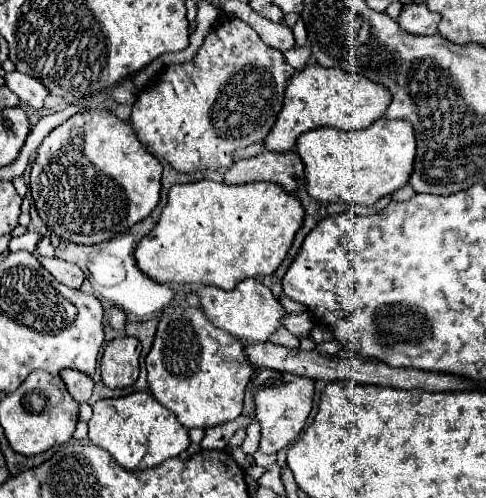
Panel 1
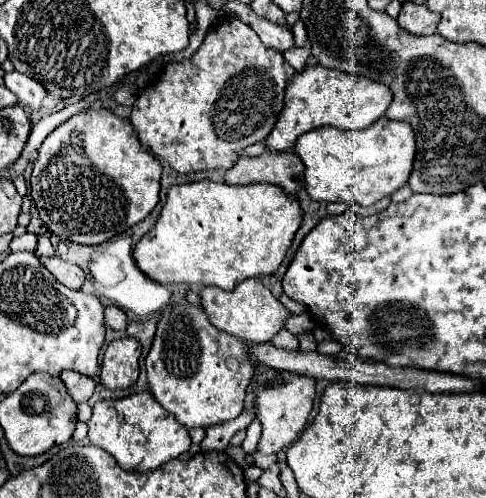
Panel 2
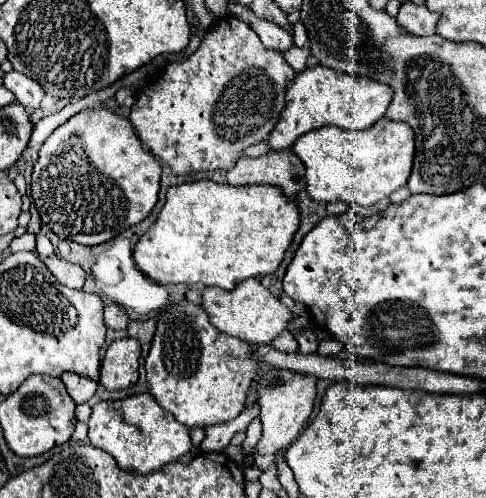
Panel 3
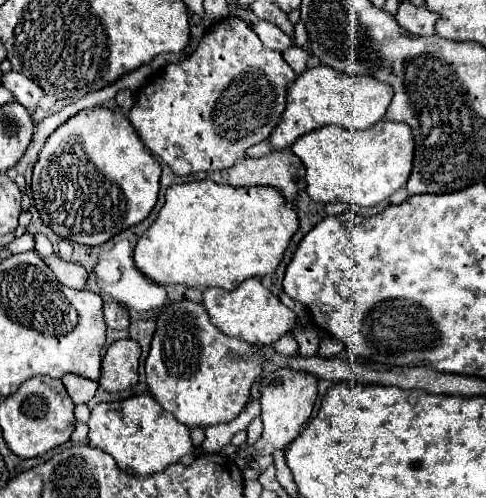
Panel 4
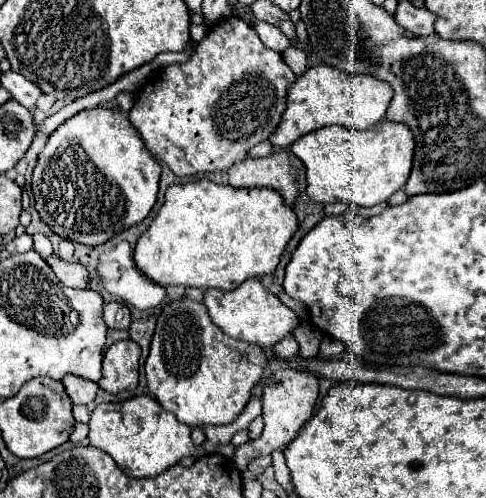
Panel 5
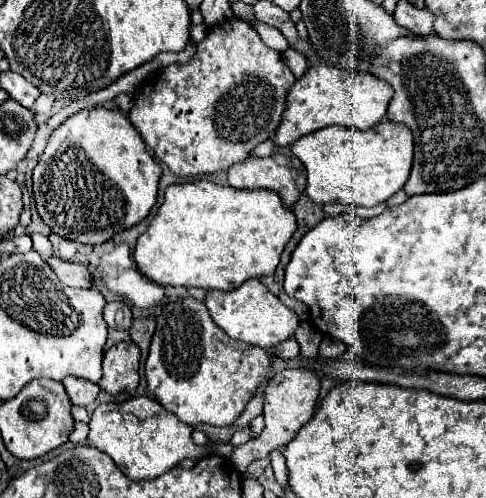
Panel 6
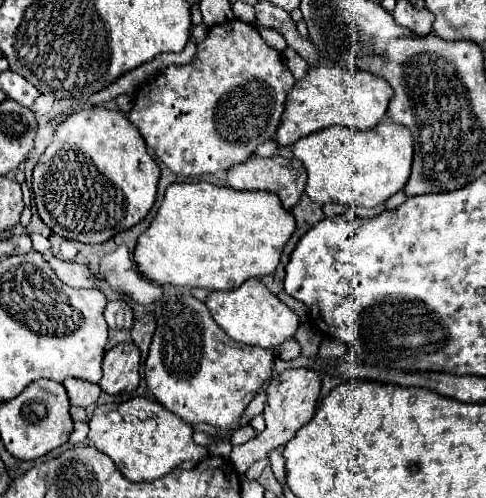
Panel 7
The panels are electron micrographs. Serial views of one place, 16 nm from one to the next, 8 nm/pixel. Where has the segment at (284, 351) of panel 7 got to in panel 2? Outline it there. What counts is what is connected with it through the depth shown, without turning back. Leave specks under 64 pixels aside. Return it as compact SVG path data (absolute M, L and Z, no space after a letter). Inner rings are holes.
M280 330L274 338L272 338L272 344L278 344L282 350L296 350L298 348L298 340L296 336L292 336L292 332L288 330Z

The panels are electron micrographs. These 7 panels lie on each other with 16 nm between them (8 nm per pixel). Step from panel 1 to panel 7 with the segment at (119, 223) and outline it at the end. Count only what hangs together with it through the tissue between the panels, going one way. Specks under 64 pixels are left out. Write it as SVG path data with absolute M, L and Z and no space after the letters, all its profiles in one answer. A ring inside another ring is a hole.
M84 108L68 116L54 134L52 144L40 156L34 168L34 200L44 224L62 238L78 240L84 244L100 244L118 232L124 232L138 224L156 200L156 184L160 168L148 154L148 148L138 128L120 110Z

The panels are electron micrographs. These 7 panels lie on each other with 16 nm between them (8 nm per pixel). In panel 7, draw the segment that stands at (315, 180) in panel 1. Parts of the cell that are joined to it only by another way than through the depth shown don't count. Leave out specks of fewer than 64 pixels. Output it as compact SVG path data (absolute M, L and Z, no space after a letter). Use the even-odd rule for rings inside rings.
M384 120L376 128L370 128L366 132L352 130L346 126L330 126L326 130L320 130L312 136L298 140L292 146L292 152L294 152L294 158L300 160L308 172L306 194L310 196L310 200L318 204L350 204L350 206L374 208L382 204L386 198L390 198L392 194L400 192L404 184L408 182L414 148L412 148L410 130L406 126Z

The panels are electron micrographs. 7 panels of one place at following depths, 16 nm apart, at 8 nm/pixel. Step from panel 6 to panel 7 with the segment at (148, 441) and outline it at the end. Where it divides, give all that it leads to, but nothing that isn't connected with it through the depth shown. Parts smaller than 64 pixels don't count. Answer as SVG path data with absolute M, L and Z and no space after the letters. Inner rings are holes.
M132 398L120 404L98 406L88 424L90 444L104 450L114 460L122 476L132 482L154 482L188 460L192 462L194 458L208 456L202 446L194 444L192 426L150 398Z

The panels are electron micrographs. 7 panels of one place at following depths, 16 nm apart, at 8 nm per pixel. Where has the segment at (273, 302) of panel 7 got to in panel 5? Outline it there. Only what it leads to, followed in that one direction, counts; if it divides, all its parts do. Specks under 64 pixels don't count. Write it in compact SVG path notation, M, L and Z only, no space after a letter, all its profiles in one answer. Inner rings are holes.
M250 278L230 292L216 290L216 288L206 290L204 304L210 312L212 322L224 334L228 334L230 338L260 346L260 348L272 348L280 340L292 336L298 326L298 316L290 308L286 308L272 292L268 292L268 288L262 286L258 278Z

